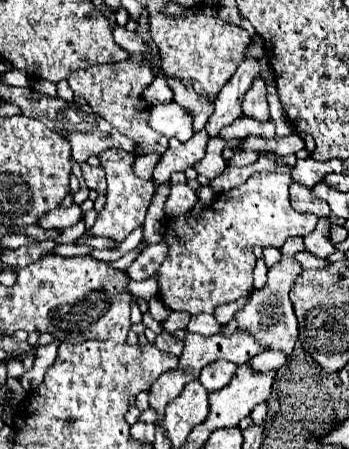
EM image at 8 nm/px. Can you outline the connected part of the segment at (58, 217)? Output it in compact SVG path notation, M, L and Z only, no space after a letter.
M72 205L70 209L54 209L52 213L44 213L38 219L38 225L42 229L66 229L80 221L80 207Z

